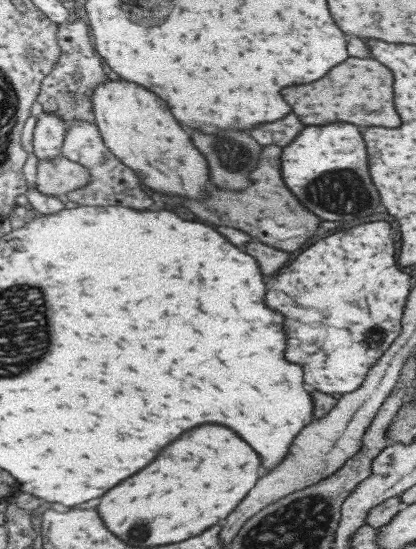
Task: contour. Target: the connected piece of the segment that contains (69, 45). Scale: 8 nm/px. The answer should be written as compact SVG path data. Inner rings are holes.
M72 18L64 25L60 25L60 47L63 51L60 54L59 63L56 64L54 71L43 81L43 88L40 92L38 103L42 105L44 113L54 113L58 117L62 117L66 121L67 127L78 121L90 121L90 123L97 123L96 114L94 113L94 102L92 101L92 95L94 95L94 89L98 85L104 85L108 81L108 75L104 71L104 65L102 65L102 56L92 43L92 34L90 35L91 27L86 24L86 20L75 20Z

